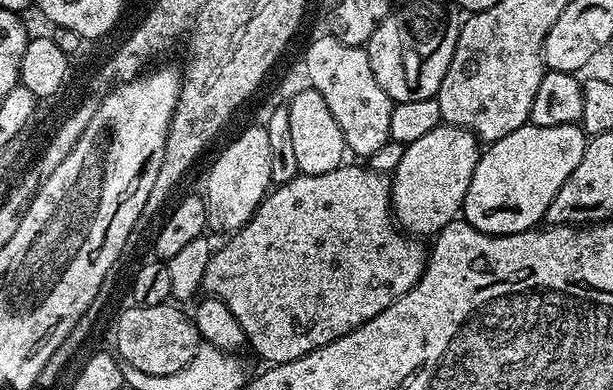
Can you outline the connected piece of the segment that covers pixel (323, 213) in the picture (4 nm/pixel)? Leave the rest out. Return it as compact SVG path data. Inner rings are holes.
M341 165L330 173L295 175L289 183L279 184L275 189L269 190L258 205L258 209L252 214L252 220L240 231L235 232L229 238L232 240L225 247L217 246L212 252L212 260L206 265L203 290L209 296L221 299L226 309L230 309L234 317L238 317L238 325L242 325L247 346L249 348L252 346L265 359L265 364L275 365L294 361L322 345L330 345L338 341L338 337L366 325L366 321L378 317L382 309L394 305L394 301L398 301L398 297L405 295L422 277L426 266L426 247L420 244L423 242L419 238L405 233L394 222L391 178L380 171L372 170L368 165L348 166Z

